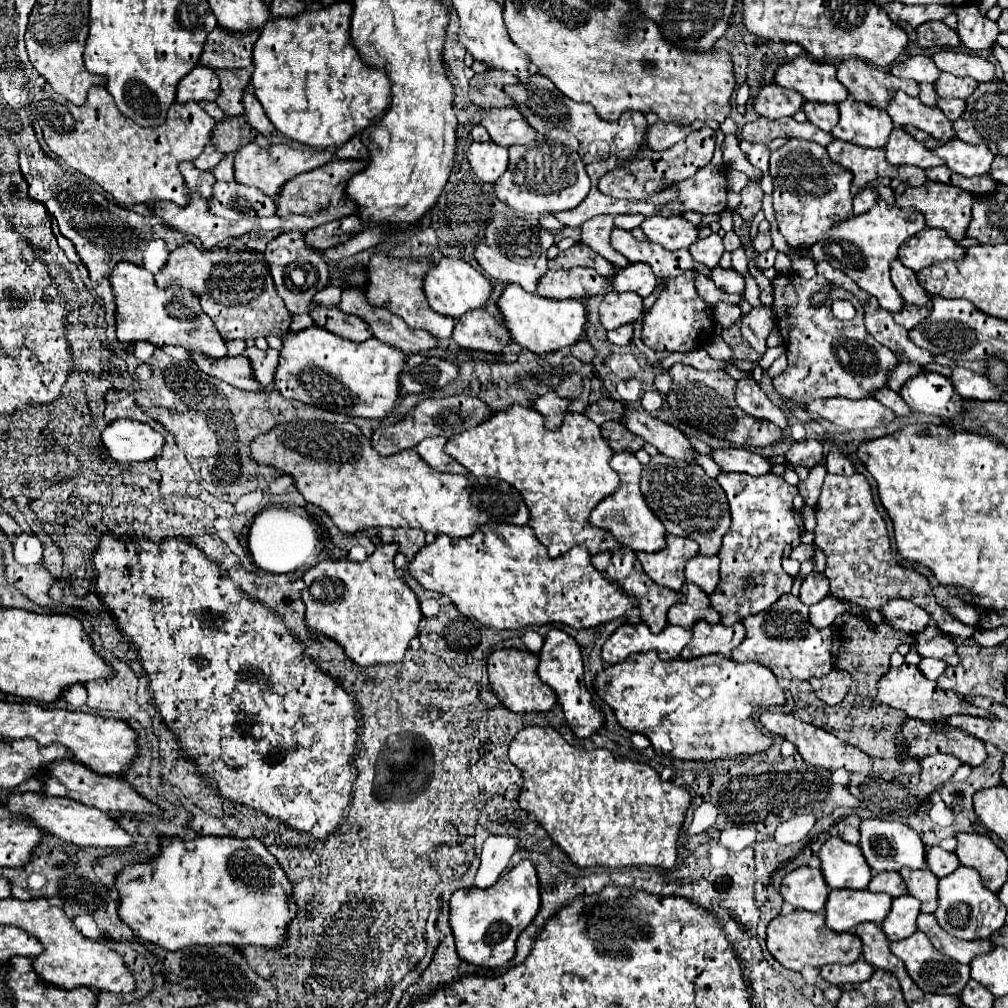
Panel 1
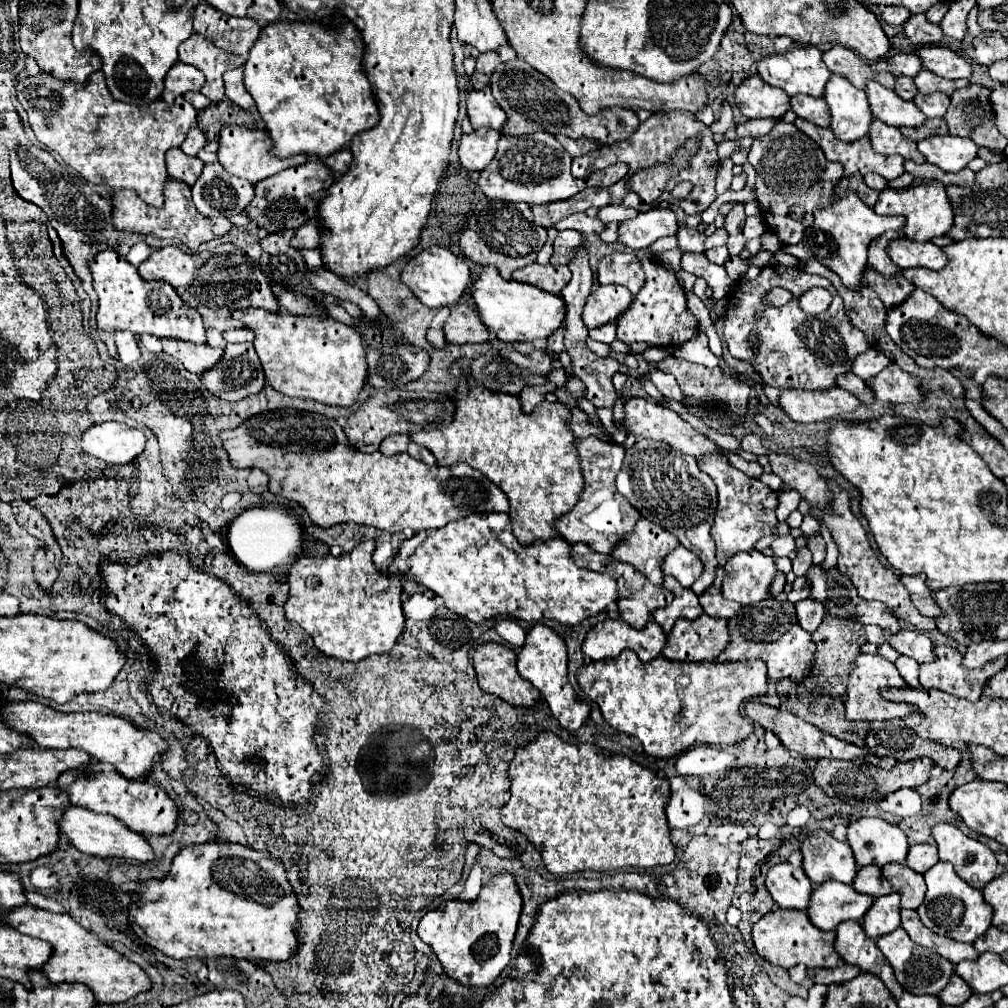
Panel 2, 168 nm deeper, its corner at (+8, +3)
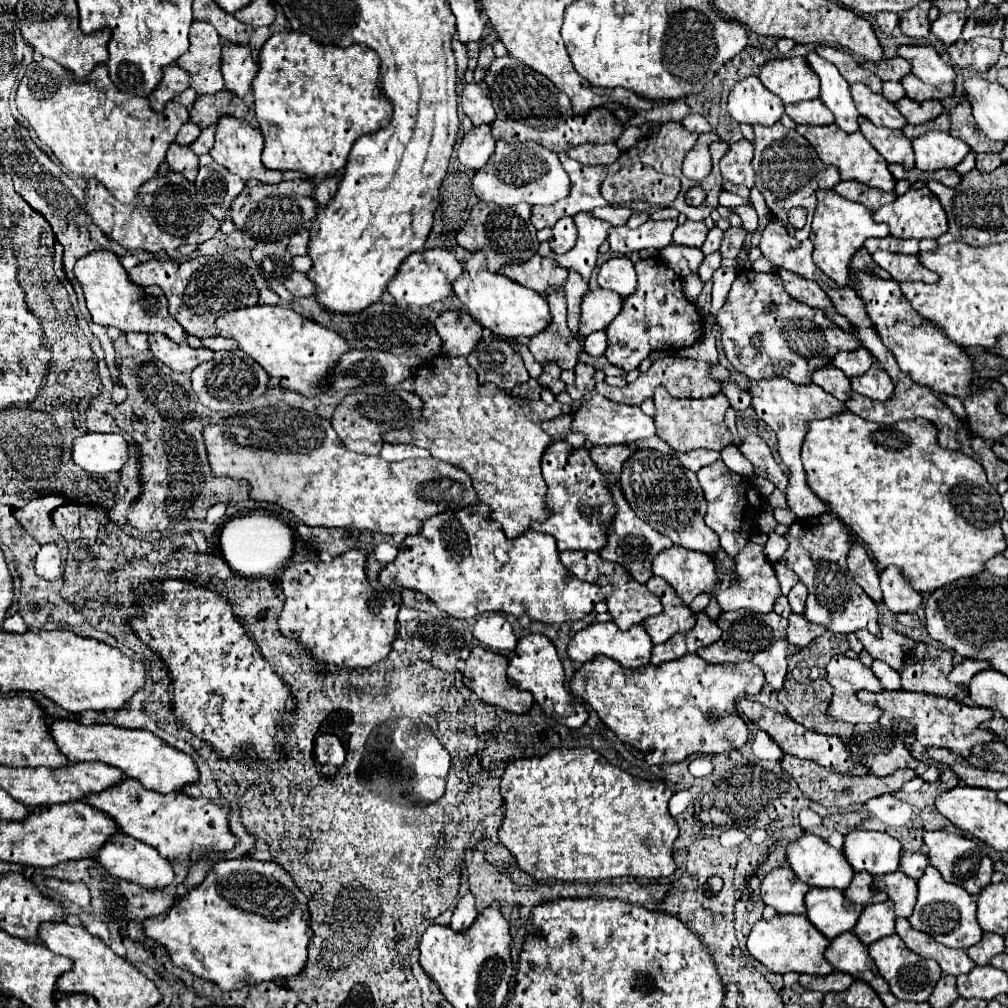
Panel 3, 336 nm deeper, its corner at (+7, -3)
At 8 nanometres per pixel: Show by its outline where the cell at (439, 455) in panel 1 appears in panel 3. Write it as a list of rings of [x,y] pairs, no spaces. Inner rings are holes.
[[[383,443],[381,457],[385,461],[403,461],[403,459],[411,459],[411,457],[429,457],[429,451],[421,449],[417,445],[391,445],[391,443]]]

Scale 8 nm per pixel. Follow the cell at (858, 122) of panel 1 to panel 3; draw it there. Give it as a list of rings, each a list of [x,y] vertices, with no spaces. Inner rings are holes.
[[[809,53],[807,61],[821,79],[819,99],[835,115],[835,125],[841,127],[845,133],[857,131],[859,113],[857,113],[857,107],[853,105],[853,99],[849,93],[849,83],[843,79],[843,75],[837,71],[837,67],[833,63],[827,63],[825,59],[817,57],[817,53]]]

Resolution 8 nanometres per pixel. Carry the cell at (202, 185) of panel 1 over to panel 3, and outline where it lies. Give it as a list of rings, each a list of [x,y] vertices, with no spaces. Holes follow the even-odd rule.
[[[173,143],[167,151],[167,163],[173,173],[181,173],[187,181],[195,181],[199,169],[199,157],[191,151],[191,147],[181,147]]]

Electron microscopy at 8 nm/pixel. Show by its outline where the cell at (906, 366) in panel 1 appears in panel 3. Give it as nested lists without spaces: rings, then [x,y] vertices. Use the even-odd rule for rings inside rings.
[[[859,347],[849,353],[837,353],[837,357],[833,359],[833,365],[841,369],[847,377],[857,377],[873,365],[873,355],[865,347]]]

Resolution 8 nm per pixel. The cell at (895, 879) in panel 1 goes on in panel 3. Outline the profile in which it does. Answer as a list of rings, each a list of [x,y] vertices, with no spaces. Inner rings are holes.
[[[865,871],[855,873],[849,889],[845,889],[845,897],[849,897],[849,901],[859,903],[859,905],[871,905],[873,897],[875,897],[875,889],[873,889],[873,877]]]

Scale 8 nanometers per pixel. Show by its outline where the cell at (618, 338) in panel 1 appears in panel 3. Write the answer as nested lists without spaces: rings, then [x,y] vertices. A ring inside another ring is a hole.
[[[597,331],[597,333],[591,333],[589,337],[585,337],[583,349],[585,349],[589,355],[593,355],[593,357],[603,355],[605,349],[607,349],[607,335],[605,335],[605,331]]]

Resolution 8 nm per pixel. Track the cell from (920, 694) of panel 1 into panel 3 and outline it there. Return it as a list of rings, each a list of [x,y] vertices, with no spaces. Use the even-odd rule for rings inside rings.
[[[837,655],[827,663],[827,681],[833,687],[833,701],[829,705],[829,715],[837,721],[847,721],[847,723],[875,723],[881,717],[881,709],[877,705],[863,705],[857,699],[857,693],[861,689],[873,689],[873,691],[883,691],[881,681],[875,677],[871,667],[863,665],[859,659],[849,659],[845,655]]]

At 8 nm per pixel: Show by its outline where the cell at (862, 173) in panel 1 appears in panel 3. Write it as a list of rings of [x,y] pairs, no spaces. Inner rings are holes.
[[[833,123],[833,125],[825,125],[825,127],[797,125],[797,133],[801,133],[815,147],[815,151],[823,163],[835,165],[839,169],[843,181],[861,181],[861,183],[865,183],[869,187],[877,187],[881,191],[895,189],[895,177],[889,171],[889,163],[883,161],[883,157],[873,149],[873,145],[863,137],[861,131],[849,135]]]

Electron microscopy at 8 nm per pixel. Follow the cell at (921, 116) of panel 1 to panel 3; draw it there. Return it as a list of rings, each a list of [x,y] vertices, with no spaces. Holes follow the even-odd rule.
[[[853,83],[851,95],[859,113],[869,121],[873,121],[875,125],[885,125],[889,129],[903,129],[907,125],[899,109],[891,101],[887,101],[881,93],[873,93],[867,85]]]

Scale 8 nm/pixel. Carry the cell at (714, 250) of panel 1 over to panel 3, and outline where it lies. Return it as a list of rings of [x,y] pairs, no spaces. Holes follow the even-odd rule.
[[[685,221],[673,231],[673,243],[685,247],[701,247],[707,237],[707,227],[703,221]]]

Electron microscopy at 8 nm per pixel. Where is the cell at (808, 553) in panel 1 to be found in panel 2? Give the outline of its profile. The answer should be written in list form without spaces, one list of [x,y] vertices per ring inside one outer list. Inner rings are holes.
[[[780,535],[772,541],[770,547],[776,557],[788,557],[790,551],[794,551],[794,539],[790,535]]]

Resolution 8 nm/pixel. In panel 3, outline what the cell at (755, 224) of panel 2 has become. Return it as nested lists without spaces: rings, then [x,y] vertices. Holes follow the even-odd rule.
[[[745,205],[745,207],[737,207],[737,209],[735,209],[735,213],[741,217],[743,227],[745,227],[745,231],[747,231],[747,233],[755,233],[755,231],[759,229],[757,213],[755,213],[755,209],[753,209],[753,207],[749,207],[749,205]]]

